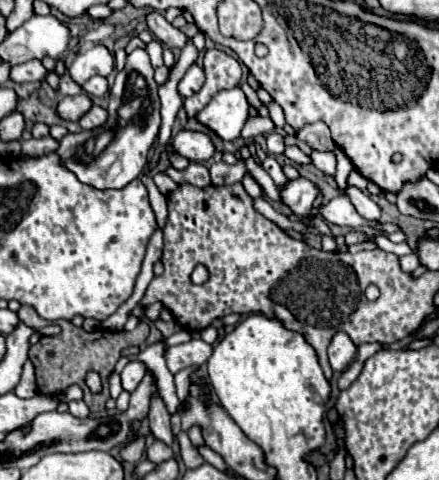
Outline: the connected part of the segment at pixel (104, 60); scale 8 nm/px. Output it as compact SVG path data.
M96 44L96 46L90 46L90 48L82 50L68 68L72 80L76 84L80 84L80 86L88 78L92 78L92 76L108 76L112 70L114 70L114 56L102 44Z

